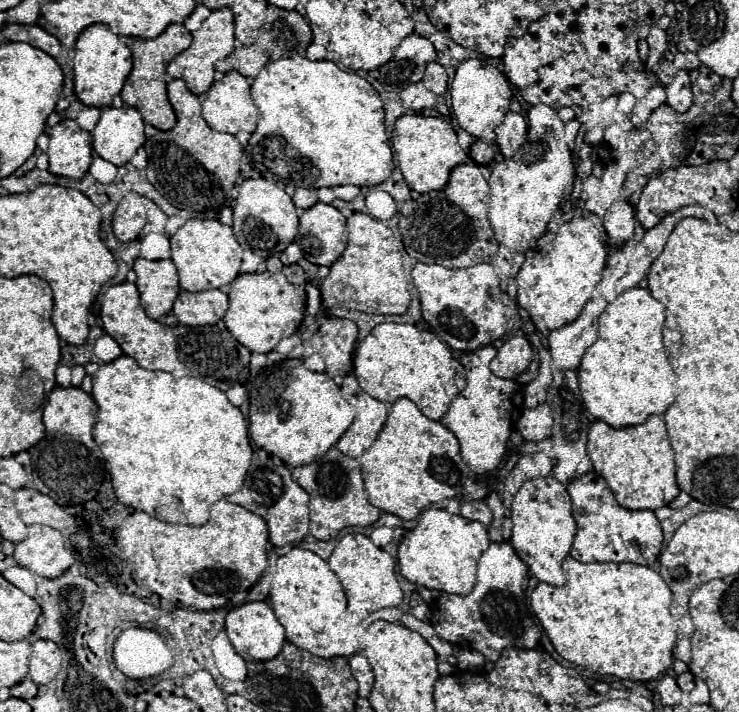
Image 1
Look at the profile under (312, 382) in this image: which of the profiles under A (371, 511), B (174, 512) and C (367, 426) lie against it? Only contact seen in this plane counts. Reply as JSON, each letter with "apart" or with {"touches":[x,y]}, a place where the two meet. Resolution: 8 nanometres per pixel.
{"A":{"touches":[314,459]},"B":{"touches":[249,433]},"C":{"touches":[351,409]}}

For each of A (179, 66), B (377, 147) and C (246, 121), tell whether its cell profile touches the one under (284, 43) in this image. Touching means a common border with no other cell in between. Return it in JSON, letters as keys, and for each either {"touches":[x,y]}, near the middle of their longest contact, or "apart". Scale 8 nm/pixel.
{"A":{"touches":[224,57]},"B":{"touches":[275,60]},"C":{"touches":[240,72]}}

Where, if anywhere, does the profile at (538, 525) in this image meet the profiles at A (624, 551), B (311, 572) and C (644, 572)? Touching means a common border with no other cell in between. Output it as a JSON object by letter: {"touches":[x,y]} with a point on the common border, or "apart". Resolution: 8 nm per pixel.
{"A":{"touches":[573,517]},"B":"apart","C":{"touches":[563,573]}}

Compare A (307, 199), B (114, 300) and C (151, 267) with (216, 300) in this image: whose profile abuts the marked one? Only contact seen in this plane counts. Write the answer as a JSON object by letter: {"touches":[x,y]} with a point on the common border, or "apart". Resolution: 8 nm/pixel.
{"A":"apart","B":{"touches":[200,325]},"C":{"touches":[173,304]}}

